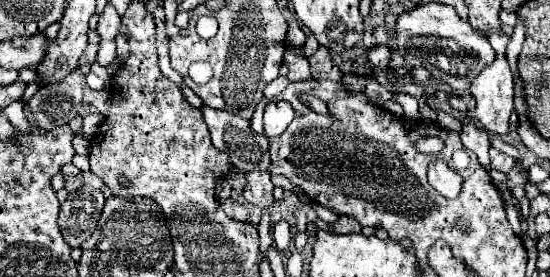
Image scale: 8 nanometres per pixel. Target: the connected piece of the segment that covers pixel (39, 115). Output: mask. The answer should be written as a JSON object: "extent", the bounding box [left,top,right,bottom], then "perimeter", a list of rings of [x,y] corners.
{"extent":[26,68,111,128],"perimeter":[[[76,68],[72,70],[62,82],[56,82],[56,84],[46,84],[42,86],[28,102],[26,102],[26,108],[30,112],[30,116],[34,118],[34,122],[40,126],[40,128],[56,128],[56,126],[62,126],[62,124],[68,124],[76,114],[78,114],[78,106],[86,104],[96,107],[104,116],[107,116],[108,110],[111,104],[111,90],[104,89],[102,91],[95,91],[88,88],[86,80],[84,80],[84,74]]]}

